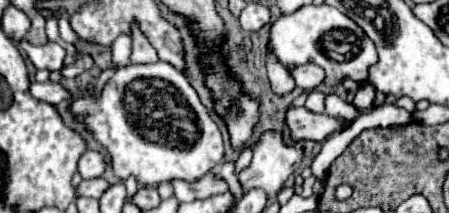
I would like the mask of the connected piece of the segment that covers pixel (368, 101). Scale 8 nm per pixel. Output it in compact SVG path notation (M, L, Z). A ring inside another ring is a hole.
M362 84L362 86L358 88L358 92L356 92L352 104L358 106L358 108L372 106L372 102L374 102L374 94L376 94L376 92L374 92L374 86L370 86L370 84Z

